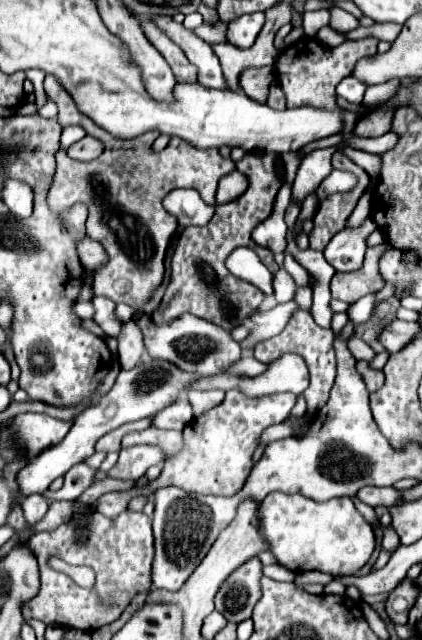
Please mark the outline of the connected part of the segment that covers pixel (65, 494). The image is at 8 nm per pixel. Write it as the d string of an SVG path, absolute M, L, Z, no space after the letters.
M79 462L79 464L75 464L75 468L71 468L65 474L65 482L63 482L61 490L53 492L48 489L42 495L50 501L69 500L69 502L73 502L93 484L95 474L97 474L97 468L91 468L85 462Z

